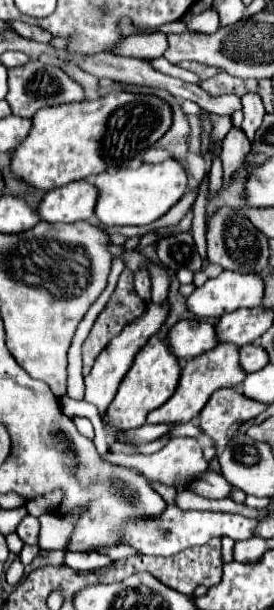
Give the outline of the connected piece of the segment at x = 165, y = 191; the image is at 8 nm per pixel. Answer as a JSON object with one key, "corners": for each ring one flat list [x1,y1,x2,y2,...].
{"corners":[[169,157,163,163,143,163,139,169,101,173,93,185,99,189,95,215,103,225,151,225,163,217,187,191,187,171,181,161]]}

